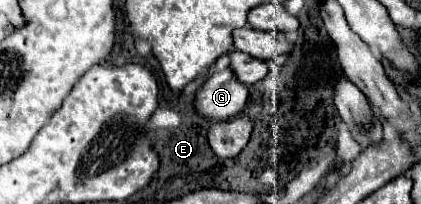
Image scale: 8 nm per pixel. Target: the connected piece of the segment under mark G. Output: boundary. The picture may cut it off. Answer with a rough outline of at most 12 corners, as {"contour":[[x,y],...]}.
{"contour":[[231,70],[195,94],[203,118],[225,122],[245,110],[247,88]]}

